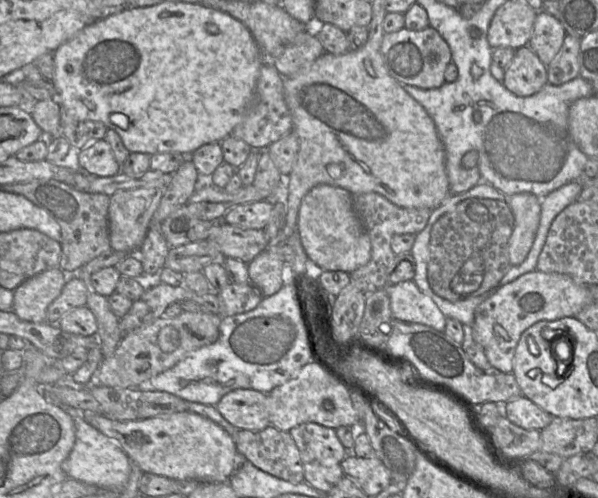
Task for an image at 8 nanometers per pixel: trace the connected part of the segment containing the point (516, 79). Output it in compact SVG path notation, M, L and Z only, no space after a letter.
M529 46L521 47L515 50L502 83L516 96L534 95L548 83L547 66Z

